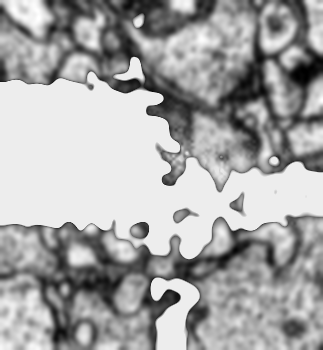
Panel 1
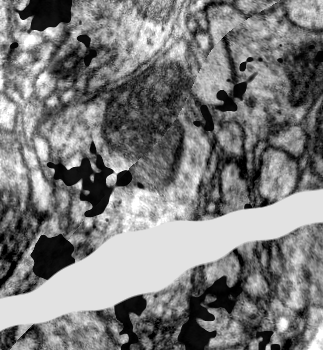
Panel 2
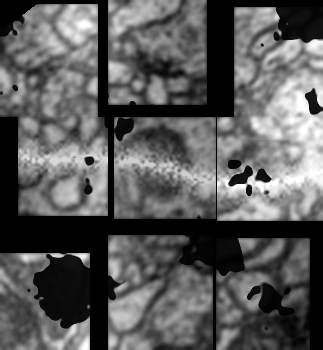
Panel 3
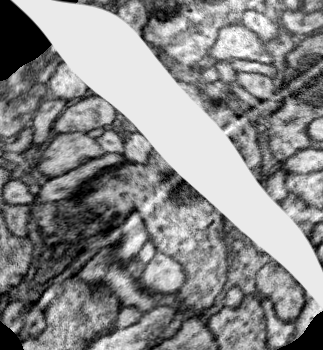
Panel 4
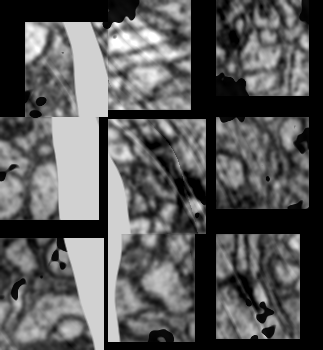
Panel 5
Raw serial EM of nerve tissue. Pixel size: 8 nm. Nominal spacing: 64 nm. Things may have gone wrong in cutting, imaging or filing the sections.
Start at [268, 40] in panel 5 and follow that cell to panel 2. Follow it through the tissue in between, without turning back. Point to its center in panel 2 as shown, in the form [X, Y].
[25, 42]

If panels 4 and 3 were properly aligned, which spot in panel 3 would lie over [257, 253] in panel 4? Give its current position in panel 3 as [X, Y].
[9, 111]

